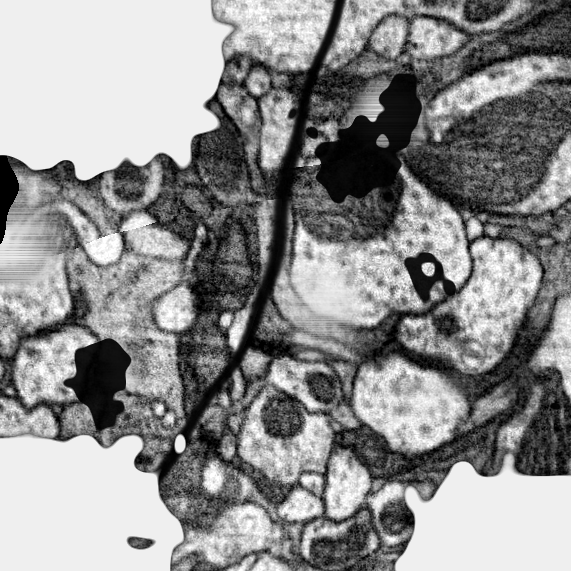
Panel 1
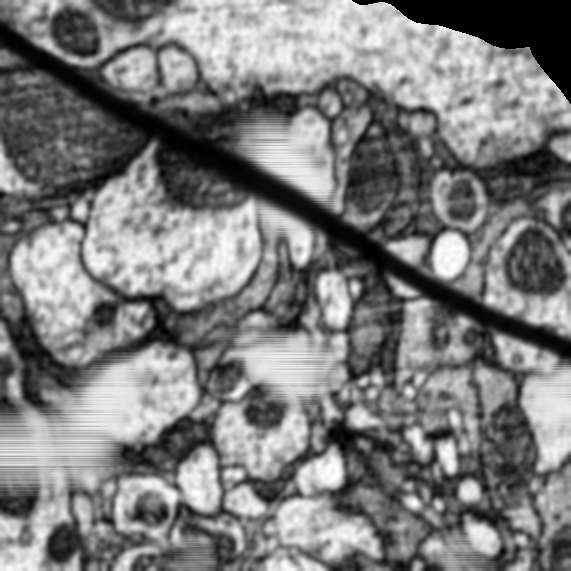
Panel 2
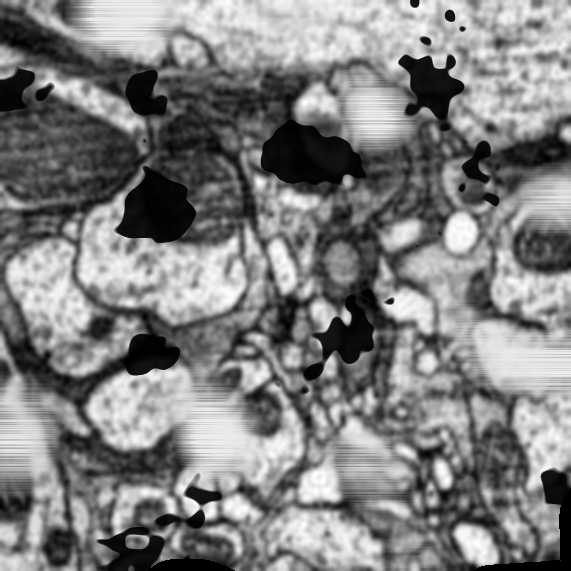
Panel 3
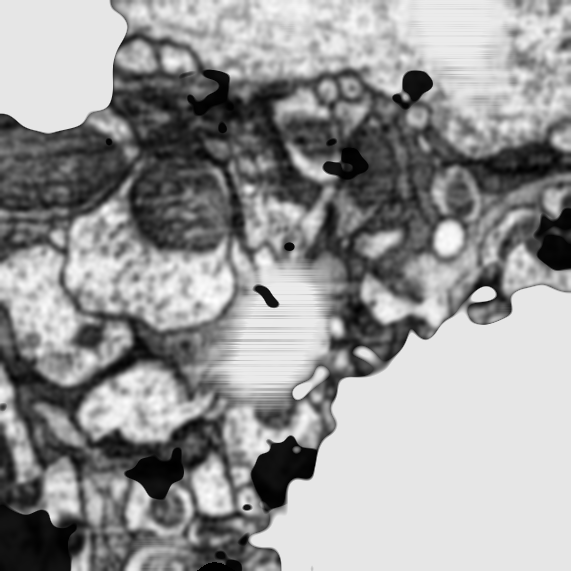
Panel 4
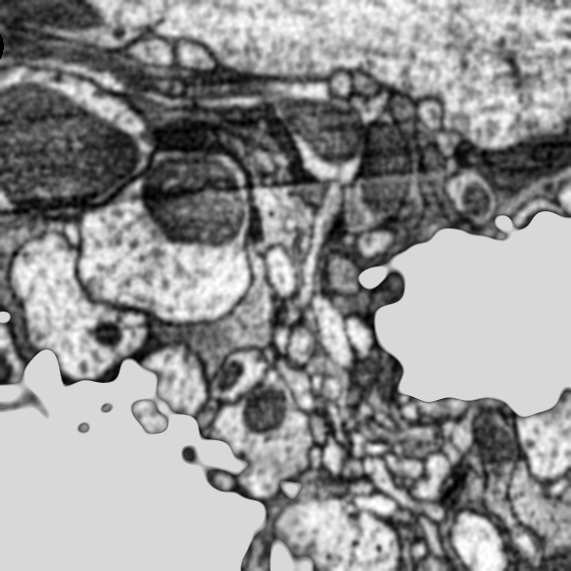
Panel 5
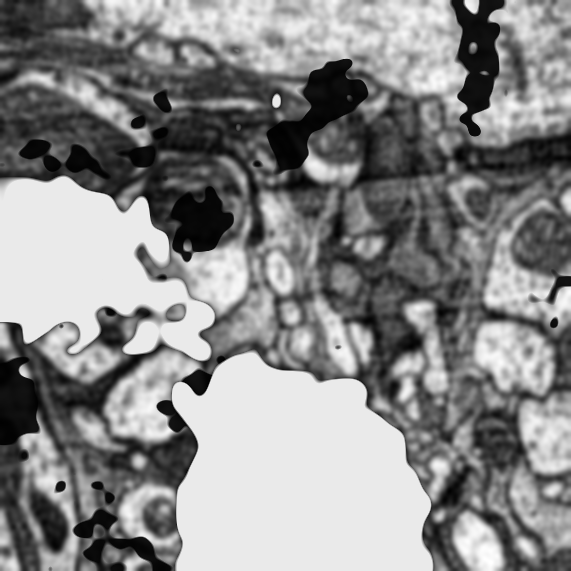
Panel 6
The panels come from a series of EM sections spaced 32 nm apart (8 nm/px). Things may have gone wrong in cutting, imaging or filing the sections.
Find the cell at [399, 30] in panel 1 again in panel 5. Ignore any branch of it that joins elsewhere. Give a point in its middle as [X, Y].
[192, 56]

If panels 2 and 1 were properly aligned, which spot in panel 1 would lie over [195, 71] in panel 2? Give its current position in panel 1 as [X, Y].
[369, 43]

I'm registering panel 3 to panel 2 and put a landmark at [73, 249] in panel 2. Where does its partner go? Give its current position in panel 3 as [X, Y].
[66, 264]

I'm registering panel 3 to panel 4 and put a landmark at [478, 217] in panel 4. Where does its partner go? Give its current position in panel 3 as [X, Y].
[491, 210]

